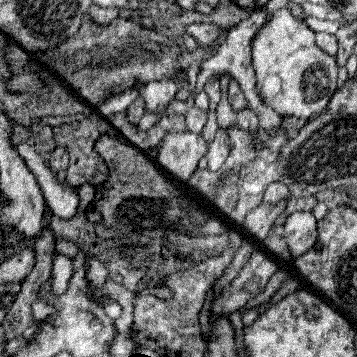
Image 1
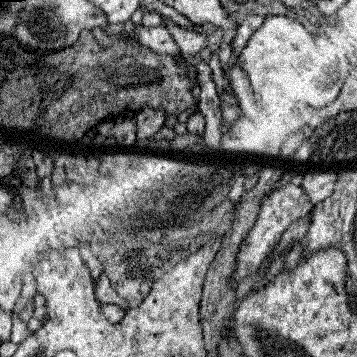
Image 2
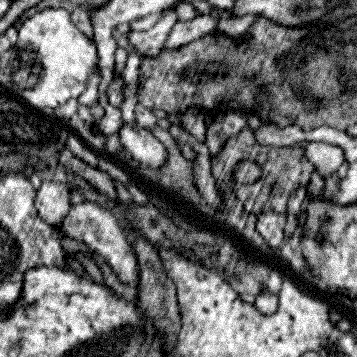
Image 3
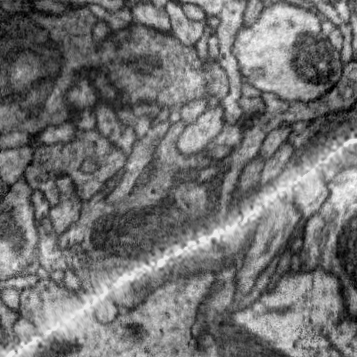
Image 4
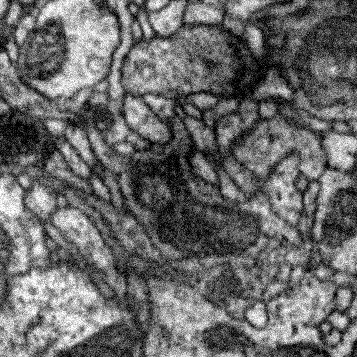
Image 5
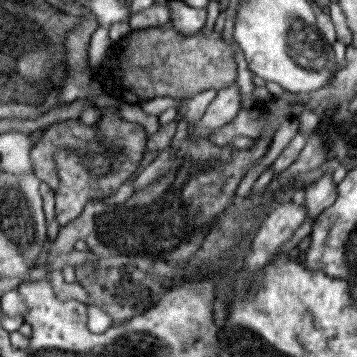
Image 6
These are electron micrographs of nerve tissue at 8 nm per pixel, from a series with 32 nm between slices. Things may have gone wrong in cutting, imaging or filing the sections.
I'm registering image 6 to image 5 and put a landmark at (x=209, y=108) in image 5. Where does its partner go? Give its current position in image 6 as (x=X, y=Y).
(x=152, y=114)

